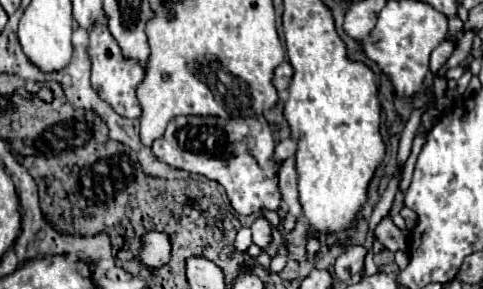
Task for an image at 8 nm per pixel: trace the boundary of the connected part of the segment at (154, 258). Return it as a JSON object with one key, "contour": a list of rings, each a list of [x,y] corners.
{"contour":[[[150,232],[144,236],[142,246],[142,260],[150,268],[160,268],[170,260],[170,240],[166,234]]]}

